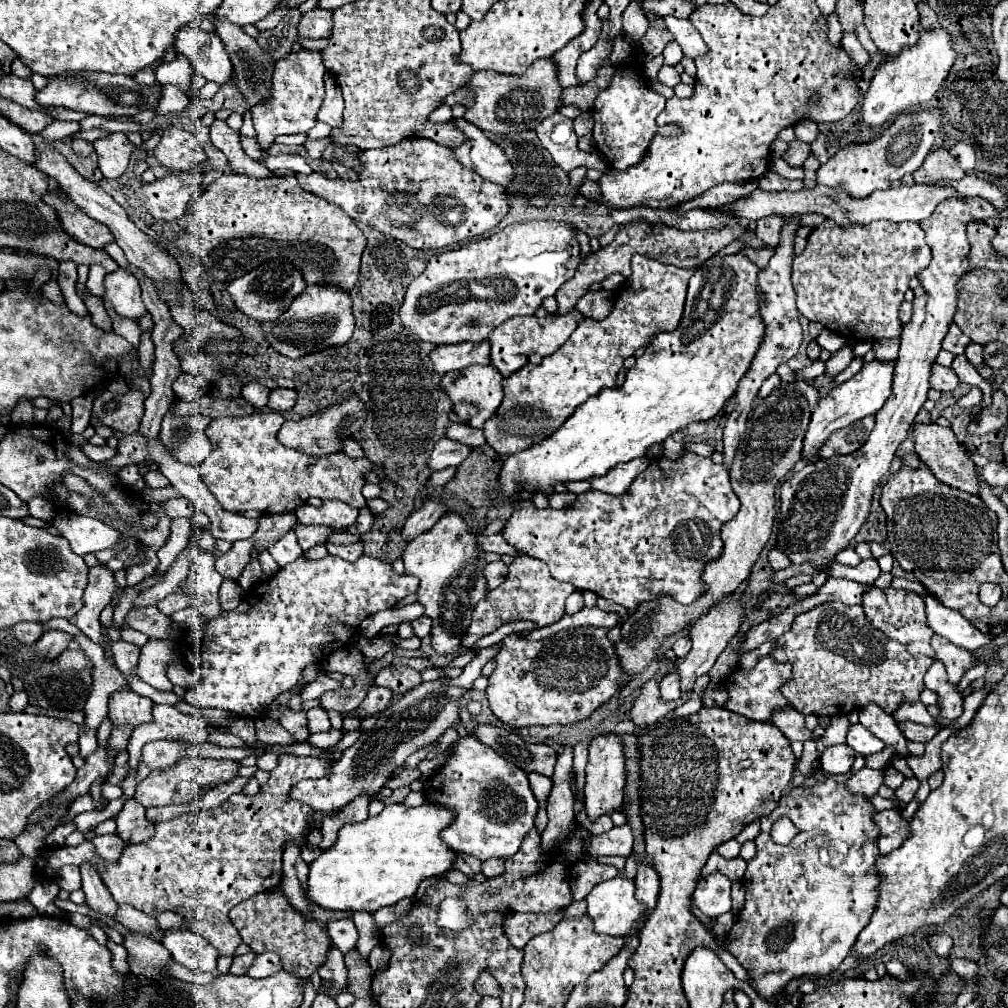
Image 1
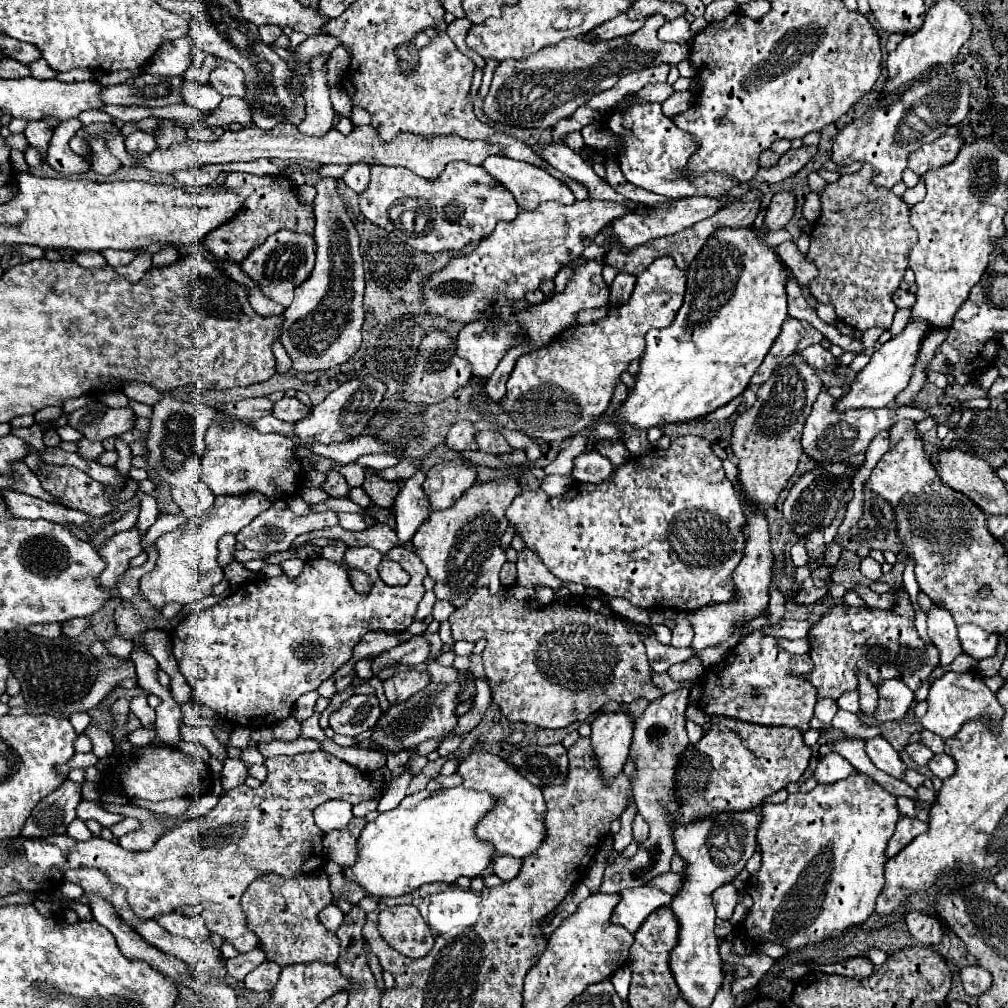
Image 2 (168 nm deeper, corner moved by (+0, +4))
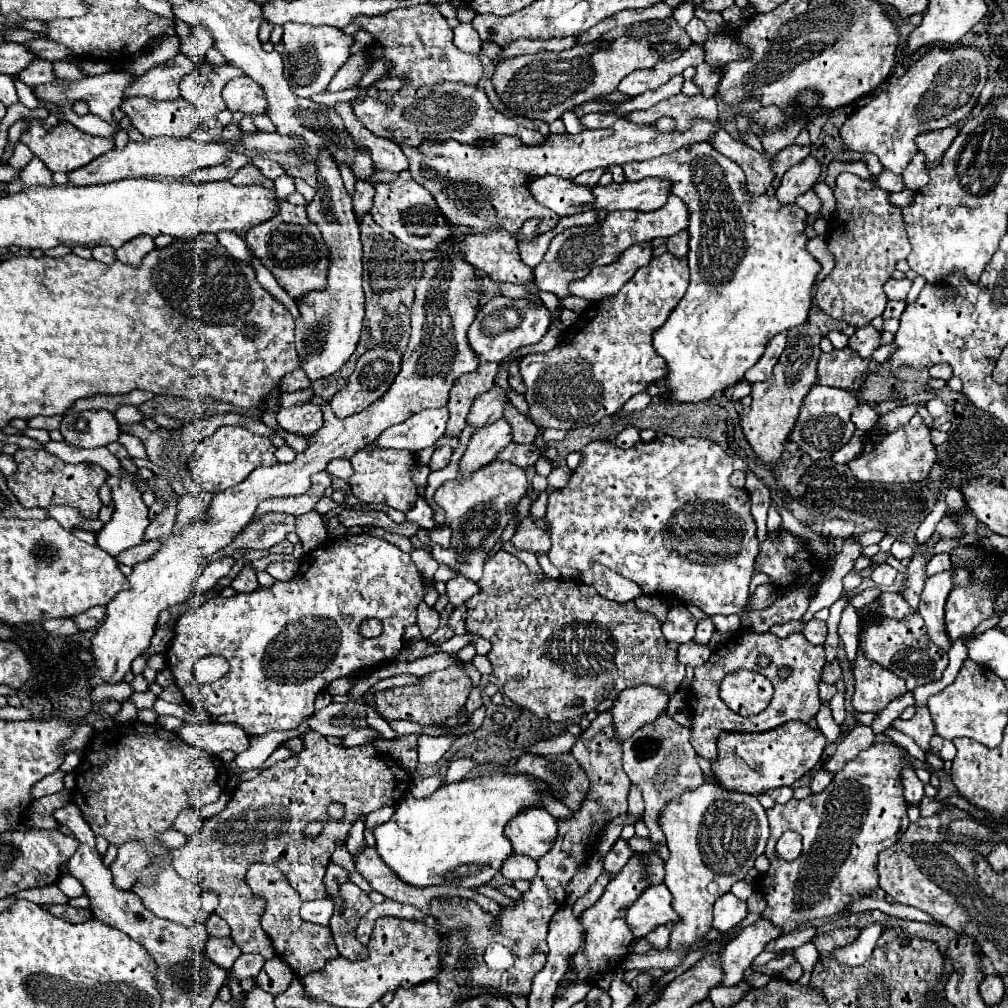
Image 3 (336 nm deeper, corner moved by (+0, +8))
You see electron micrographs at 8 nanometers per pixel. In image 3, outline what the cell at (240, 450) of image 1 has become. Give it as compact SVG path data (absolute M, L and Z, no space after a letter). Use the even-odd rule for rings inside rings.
M220 427L214 435L198 443L194 455L190 457L190 471L196 485L214 495L242 483L260 465L276 465L278 461L274 453L276 447L268 437L254 435L244 427Z

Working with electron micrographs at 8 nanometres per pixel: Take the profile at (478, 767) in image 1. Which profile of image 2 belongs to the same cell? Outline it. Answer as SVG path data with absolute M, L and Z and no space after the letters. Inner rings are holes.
M470 753L458 767L458 773L464 777L464 787L488 791L498 797L498 805L478 823L478 837L482 841L490 841L496 847L498 855L512 855L512 857L526 857L538 849L546 837L544 815L546 803L542 791L526 781L514 767L490 753Z

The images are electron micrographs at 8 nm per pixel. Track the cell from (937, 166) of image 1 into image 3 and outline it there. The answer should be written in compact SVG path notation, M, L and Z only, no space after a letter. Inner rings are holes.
M946 127L940 131L930 131L930 133L922 133L916 137L916 145L918 151L926 157L926 167L936 167L942 159L942 153L952 145L954 137L958 135L958 127Z

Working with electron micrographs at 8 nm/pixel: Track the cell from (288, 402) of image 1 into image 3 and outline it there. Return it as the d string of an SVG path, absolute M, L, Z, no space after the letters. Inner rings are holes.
M312 403L280 409L276 415L276 421L282 429L290 433L298 433L298 435L314 435L324 423L320 407Z

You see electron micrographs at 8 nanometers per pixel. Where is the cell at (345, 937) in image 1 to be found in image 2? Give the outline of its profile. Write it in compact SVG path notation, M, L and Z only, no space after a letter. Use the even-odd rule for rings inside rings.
M328 905L328 907L324 907L322 911L320 911L320 915L318 915L318 919L320 919L320 923L328 929L328 931L336 931L338 929L338 925L342 925L342 911L336 907L336 905Z

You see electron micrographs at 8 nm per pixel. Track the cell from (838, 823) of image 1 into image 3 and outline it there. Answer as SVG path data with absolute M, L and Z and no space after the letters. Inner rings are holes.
M880 743L872 745L860 751L856 759L848 761L822 793L812 793L806 799L792 797L788 803L776 803L772 809L766 811L770 821L770 837L764 853L770 861L770 867L758 881L766 899L762 919L772 921L782 929L782 935L786 935L818 917L842 913L854 899L864 899L872 889L878 889L878 853L894 845L910 823L900 783L902 765L906 765L906 759L898 747ZM786 831L796 831L804 843L802 853L794 861L784 861L776 855L776 841Z

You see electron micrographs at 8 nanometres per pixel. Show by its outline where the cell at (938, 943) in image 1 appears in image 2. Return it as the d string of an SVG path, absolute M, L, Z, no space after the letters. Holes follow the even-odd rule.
M910 909L906 913L906 925L910 933L924 945L936 945L942 939L942 925L938 919Z

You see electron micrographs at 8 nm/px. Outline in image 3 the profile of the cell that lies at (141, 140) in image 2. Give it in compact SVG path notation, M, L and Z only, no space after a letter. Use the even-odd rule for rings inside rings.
M132 97L132 99L124 99L120 109L130 117L132 125L144 137L188 137L200 123L198 111L182 97L176 101L150 101L146 97Z

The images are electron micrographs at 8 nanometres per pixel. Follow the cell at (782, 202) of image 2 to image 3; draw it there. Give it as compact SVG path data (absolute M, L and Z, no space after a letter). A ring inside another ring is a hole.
M806 157L802 163L794 165L792 169L788 169L784 173L780 187L776 189L778 201L782 201L786 205L794 203L796 197L800 197L808 189L812 189L812 185L818 181L818 177L820 177L820 163L814 157Z

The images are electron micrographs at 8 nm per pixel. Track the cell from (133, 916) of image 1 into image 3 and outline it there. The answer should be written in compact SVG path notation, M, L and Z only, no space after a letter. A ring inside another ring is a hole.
M208 937L206 945L204 945L204 953L206 953L206 957L210 957L210 961L216 961L218 967L230 969L232 963L236 961L236 957L240 955L240 949L234 945L234 941L230 937L224 937L224 939Z

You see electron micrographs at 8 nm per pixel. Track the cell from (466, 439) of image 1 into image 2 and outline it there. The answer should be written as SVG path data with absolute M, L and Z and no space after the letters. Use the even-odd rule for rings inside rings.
M480 431L478 433L478 449L484 453L492 453L492 455L502 455L502 453L512 453L514 449L508 445L508 441L494 431Z

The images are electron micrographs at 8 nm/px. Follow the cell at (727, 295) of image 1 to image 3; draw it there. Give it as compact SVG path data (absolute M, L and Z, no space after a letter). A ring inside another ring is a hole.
M706 141L686 145L686 149L670 153L670 157L634 161L624 167L624 173L628 181L642 181L646 177L670 181L670 193L680 197L690 209L690 285L668 321L652 335L652 345L668 367L664 377L668 399L674 403L708 401L716 391L726 391L740 383L774 335L806 321L812 305L810 289L820 271L818 261L806 253L806 211L798 205L780 205L776 197L768 195L748 197L742 169Z

